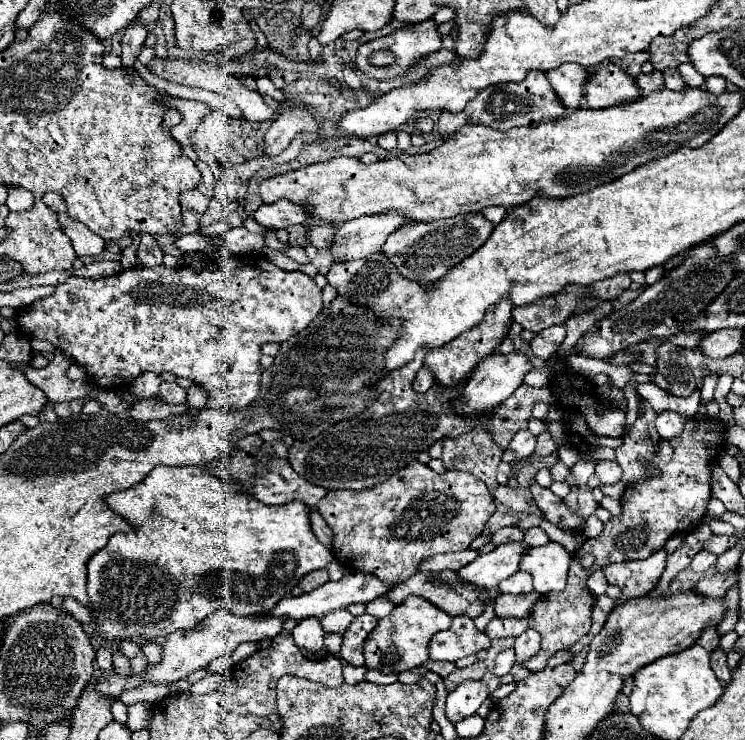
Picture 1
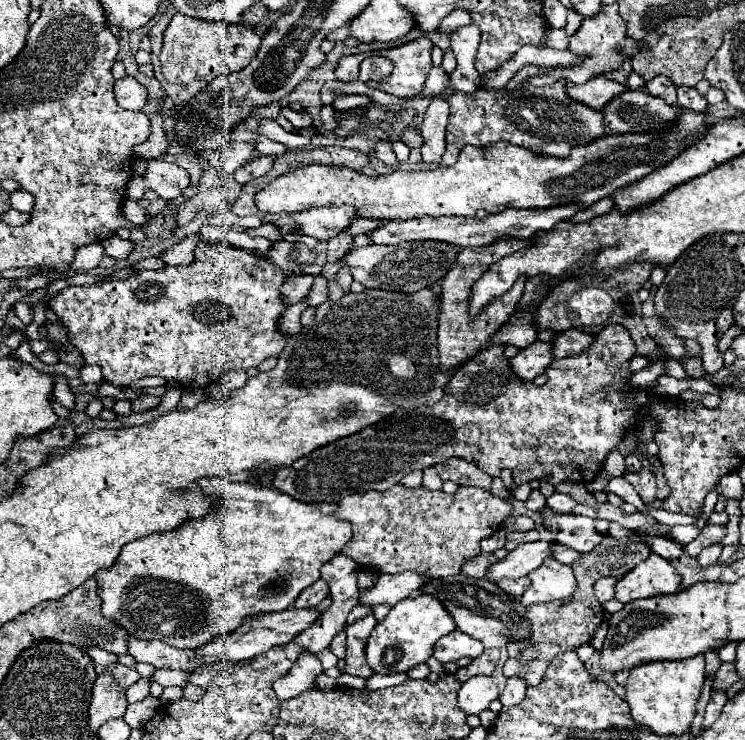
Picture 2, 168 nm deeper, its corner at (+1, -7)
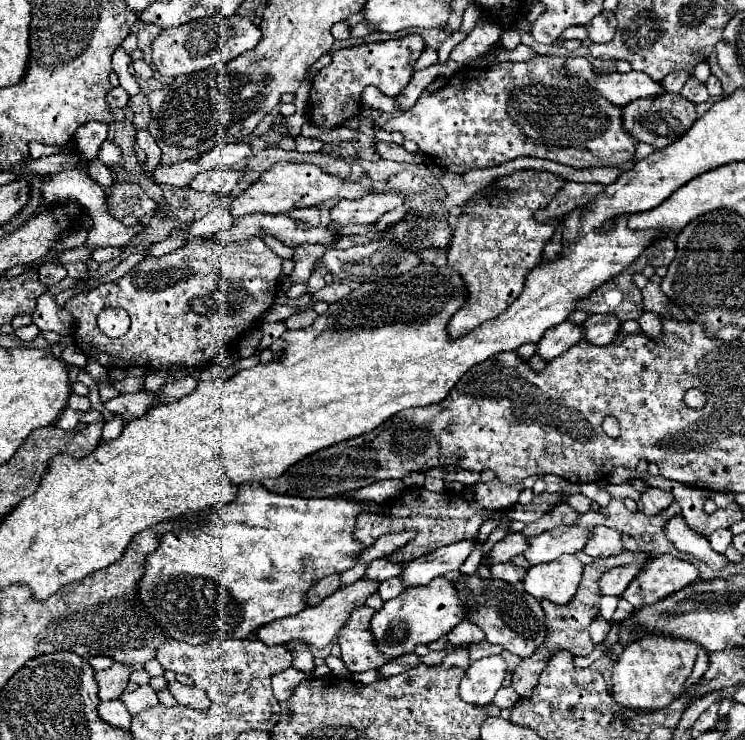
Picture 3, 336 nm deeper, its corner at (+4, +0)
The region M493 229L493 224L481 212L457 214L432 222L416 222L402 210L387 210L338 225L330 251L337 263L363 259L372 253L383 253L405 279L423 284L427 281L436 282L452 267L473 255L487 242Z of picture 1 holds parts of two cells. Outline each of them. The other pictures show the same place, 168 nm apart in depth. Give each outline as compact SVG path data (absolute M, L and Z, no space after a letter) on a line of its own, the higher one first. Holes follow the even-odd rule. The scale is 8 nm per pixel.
M402 210L358 217L338 225L330 251L335 262L359 260L380 252L389 235L404 226L416 223Z
M481 212L457 214L432 222L416 222L389 235L380 253L393 262L393 266L405 279L419 284L436 282L452 267L478 251L487 242L493 229L493 224L483 217Z

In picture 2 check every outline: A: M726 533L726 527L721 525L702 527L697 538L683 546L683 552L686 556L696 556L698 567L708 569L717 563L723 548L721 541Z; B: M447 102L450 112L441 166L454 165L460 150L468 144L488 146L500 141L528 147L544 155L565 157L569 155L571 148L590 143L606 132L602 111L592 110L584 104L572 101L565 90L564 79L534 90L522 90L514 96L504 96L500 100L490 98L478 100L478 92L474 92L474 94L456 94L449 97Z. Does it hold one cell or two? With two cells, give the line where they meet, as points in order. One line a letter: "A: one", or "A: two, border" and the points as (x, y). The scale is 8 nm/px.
A: two, border (720, 543), (708, 545), (697, 557)
B: one

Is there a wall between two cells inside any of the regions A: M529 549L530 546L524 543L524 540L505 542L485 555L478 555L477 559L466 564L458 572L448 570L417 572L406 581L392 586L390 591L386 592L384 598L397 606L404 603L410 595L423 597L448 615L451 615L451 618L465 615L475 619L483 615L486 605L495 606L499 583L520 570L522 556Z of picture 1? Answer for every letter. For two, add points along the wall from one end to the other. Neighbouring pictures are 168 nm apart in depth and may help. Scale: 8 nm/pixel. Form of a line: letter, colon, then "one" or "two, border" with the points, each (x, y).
A: two, border (458, 572), (457, 574), (468, 584), (486, 589), (496, 595)

